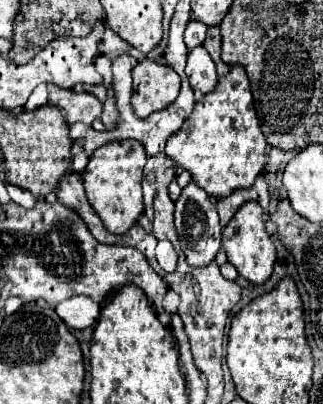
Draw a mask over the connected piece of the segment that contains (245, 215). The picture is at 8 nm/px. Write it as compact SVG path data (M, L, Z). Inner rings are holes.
M249 201L233 215L233 219L223 229L223 249L227 251L229 263L239 271L239 275L243 275L253 285L263 285L271 277L277 253L271 237L265 231L263 209L259 203Z

